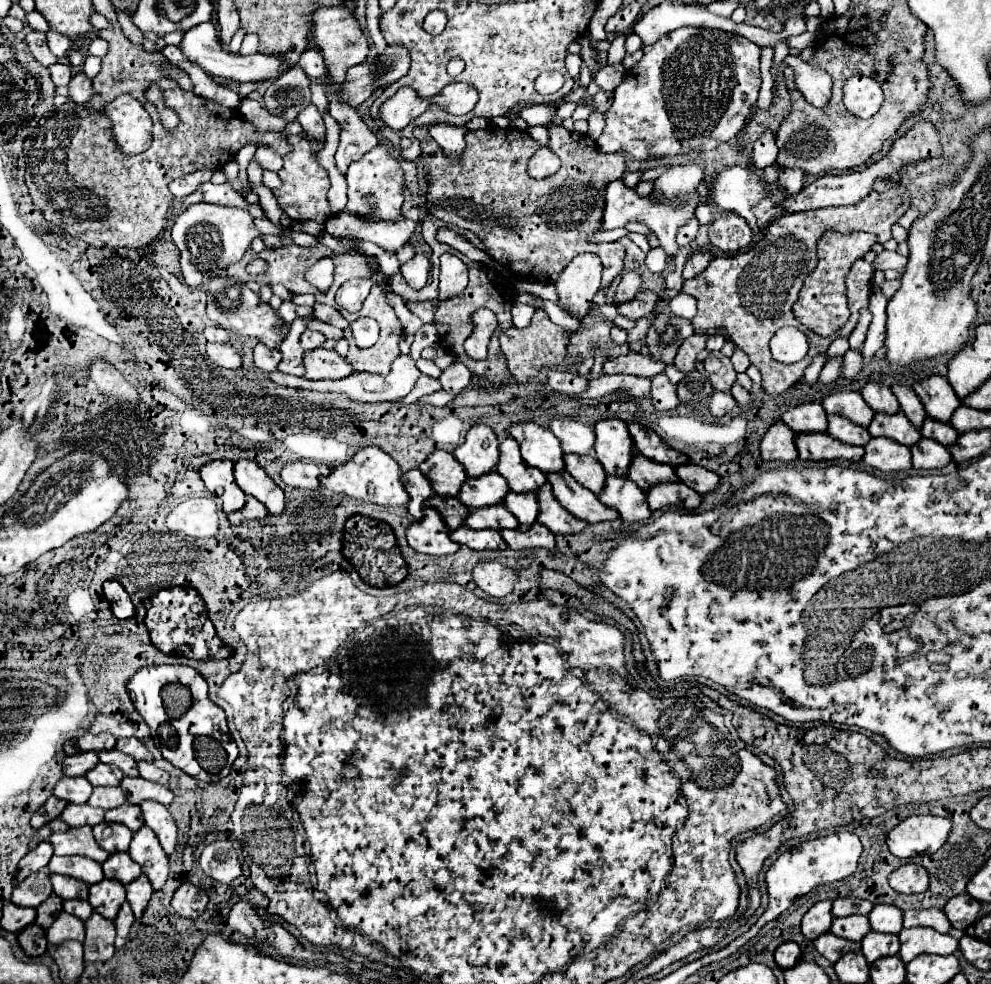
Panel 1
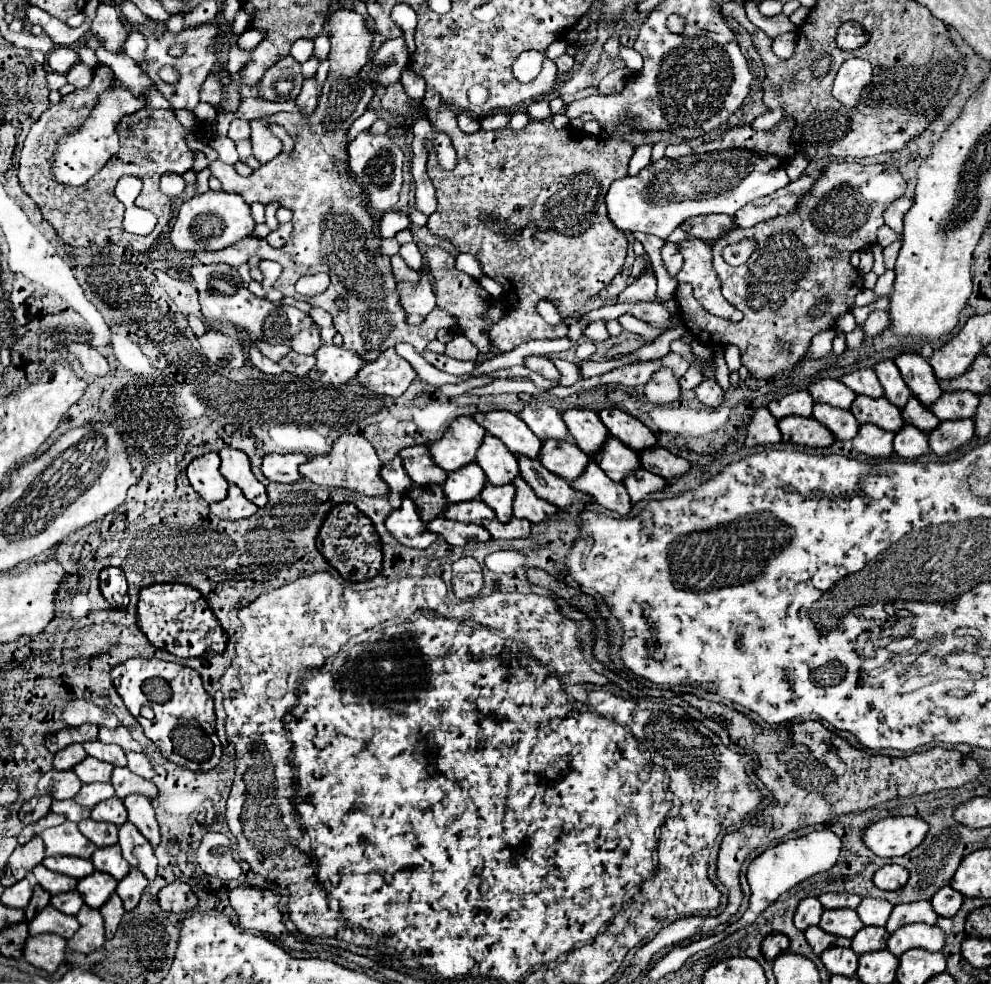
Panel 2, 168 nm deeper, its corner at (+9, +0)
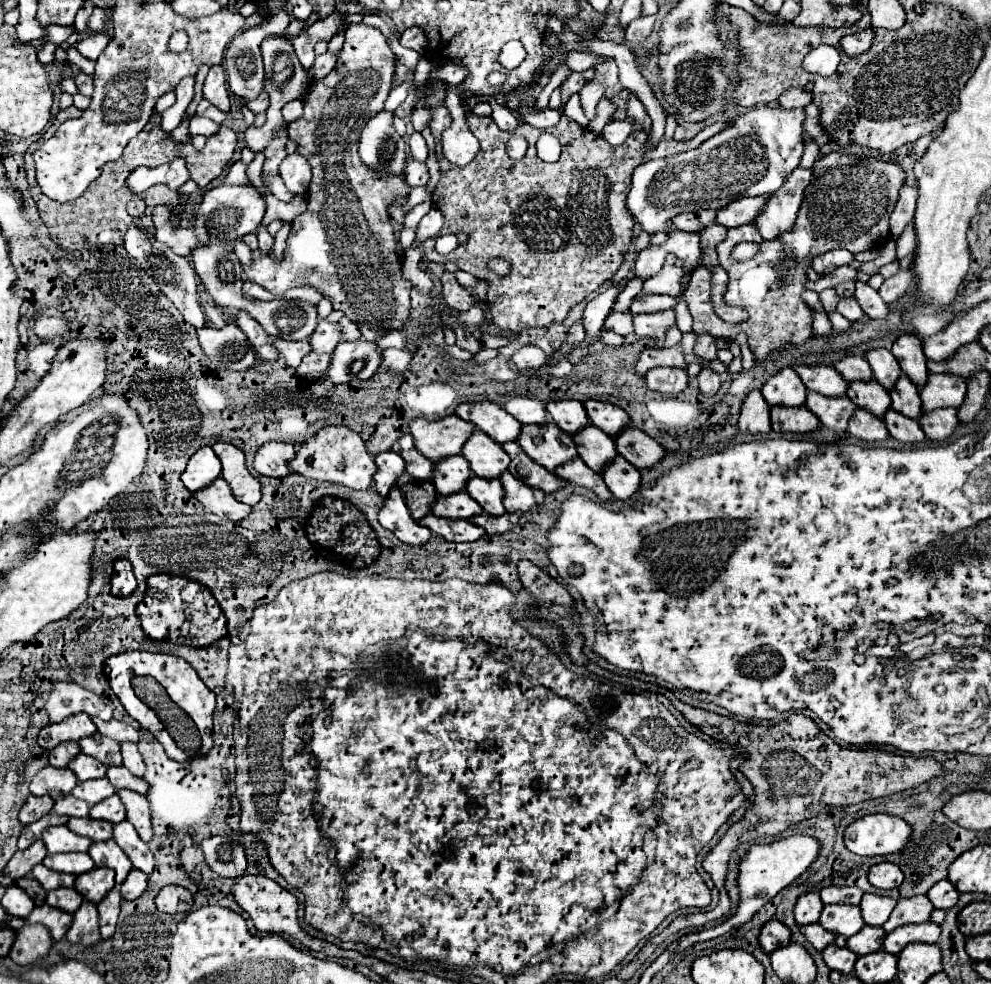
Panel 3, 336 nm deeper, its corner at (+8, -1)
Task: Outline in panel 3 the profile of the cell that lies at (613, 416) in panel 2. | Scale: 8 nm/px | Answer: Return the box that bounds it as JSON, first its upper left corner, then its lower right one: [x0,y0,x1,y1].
[583,400,629,438]

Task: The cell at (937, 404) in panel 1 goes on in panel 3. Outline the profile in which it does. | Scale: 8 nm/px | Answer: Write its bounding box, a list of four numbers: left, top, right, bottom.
[891,334,927,386]

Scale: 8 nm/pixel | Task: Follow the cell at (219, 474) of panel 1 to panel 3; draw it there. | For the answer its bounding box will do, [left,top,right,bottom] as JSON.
[181,446,219,492]

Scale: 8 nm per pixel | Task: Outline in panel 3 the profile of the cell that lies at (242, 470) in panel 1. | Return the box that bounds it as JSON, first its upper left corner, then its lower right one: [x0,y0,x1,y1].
[213,442,261,506]

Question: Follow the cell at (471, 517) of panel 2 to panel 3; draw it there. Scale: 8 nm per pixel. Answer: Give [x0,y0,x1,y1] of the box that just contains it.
[431,492,483,518]

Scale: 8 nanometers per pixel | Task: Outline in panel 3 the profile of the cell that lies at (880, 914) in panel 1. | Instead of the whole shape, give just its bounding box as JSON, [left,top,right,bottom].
[861,894,895,926]

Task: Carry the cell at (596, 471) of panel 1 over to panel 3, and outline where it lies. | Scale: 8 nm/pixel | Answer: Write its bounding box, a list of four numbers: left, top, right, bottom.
[517,422,577,472]

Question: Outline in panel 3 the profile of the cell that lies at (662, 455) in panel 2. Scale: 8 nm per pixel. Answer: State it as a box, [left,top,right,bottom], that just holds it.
[615,426,665,468]

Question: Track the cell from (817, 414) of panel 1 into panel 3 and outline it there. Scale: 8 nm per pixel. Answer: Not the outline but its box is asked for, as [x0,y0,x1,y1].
[761,368,807,406]

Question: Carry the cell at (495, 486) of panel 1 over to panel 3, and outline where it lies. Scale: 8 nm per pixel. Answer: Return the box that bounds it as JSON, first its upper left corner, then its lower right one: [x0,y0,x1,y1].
[431,456,471,496]

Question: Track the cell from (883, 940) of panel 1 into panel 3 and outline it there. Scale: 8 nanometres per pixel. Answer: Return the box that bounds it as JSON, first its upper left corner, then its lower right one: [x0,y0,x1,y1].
[847,926,885,956]

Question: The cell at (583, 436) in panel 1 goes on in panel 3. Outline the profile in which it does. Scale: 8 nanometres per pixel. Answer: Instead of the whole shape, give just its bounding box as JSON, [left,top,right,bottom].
[503,396,549,424]

